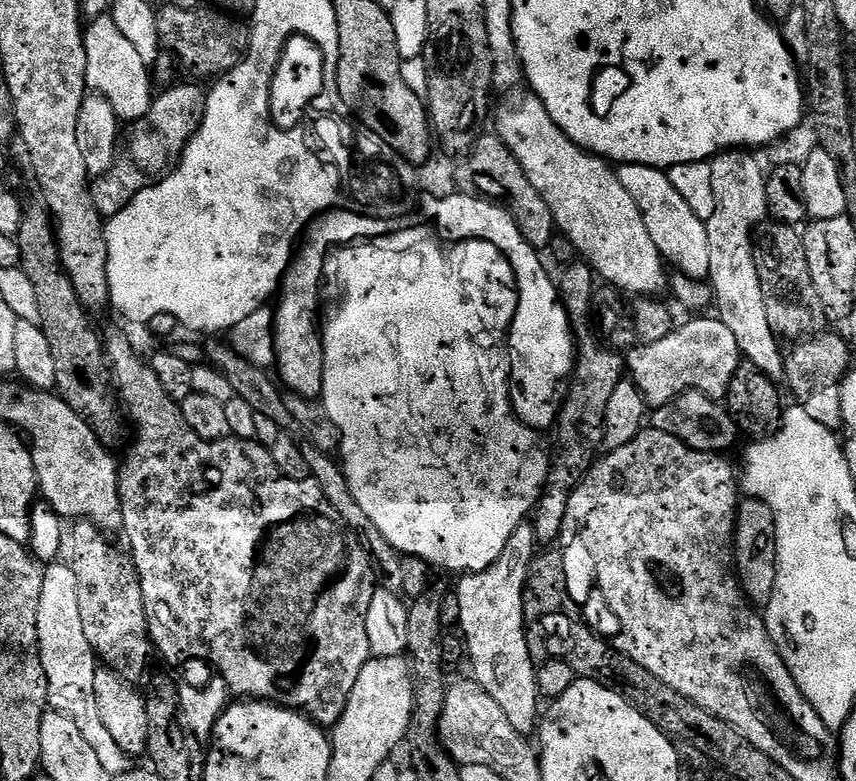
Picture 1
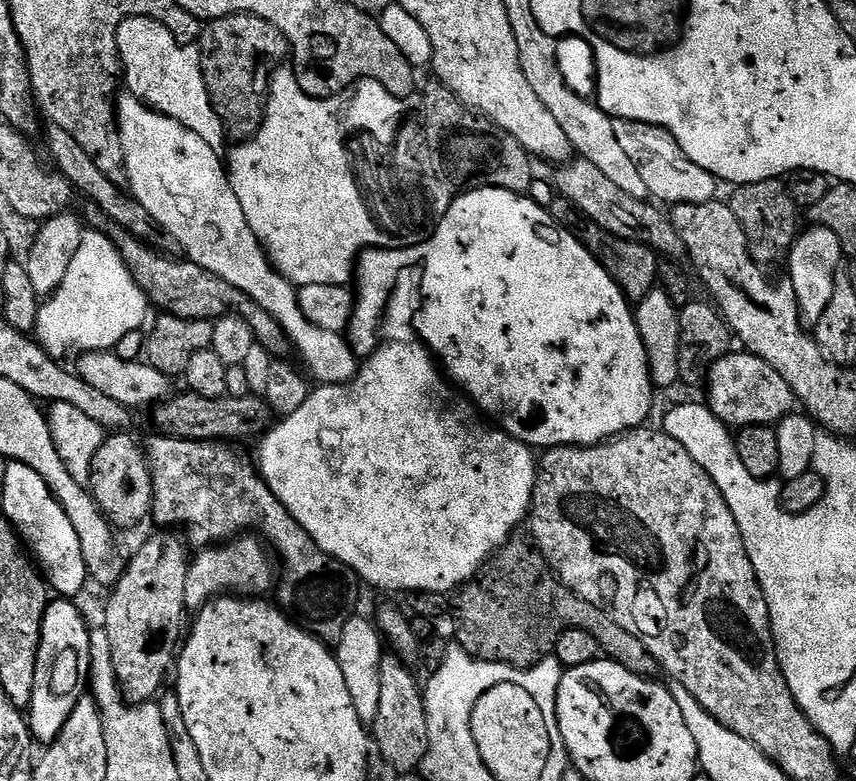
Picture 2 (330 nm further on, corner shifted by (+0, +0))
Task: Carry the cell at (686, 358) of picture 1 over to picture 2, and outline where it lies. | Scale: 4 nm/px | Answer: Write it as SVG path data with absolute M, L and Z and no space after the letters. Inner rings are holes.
M747 350L739 351L724 356L708 371L706 404L727 426L778 425L784 416L792 414L797 407L798 401L792 388L786 386L782 374L778 374L774 366L762 362L762 358Z

